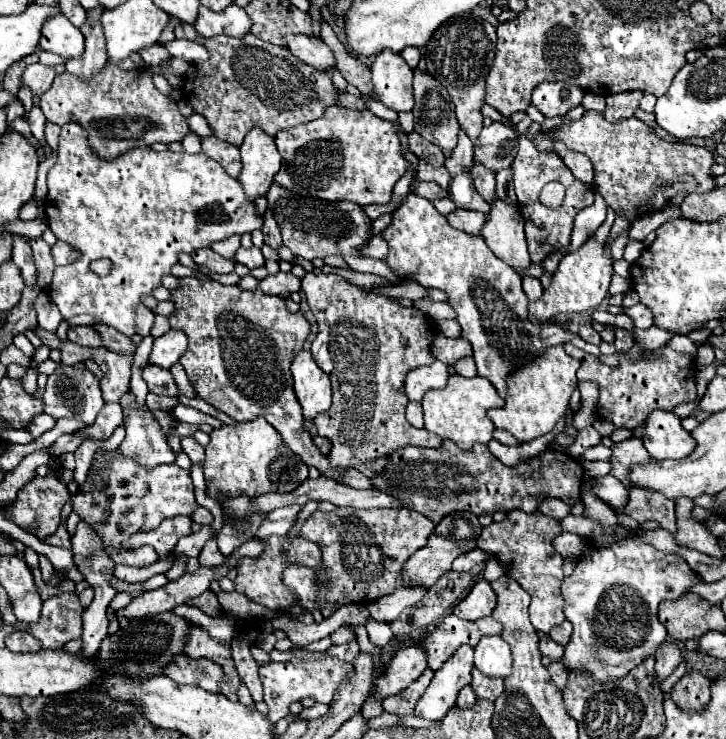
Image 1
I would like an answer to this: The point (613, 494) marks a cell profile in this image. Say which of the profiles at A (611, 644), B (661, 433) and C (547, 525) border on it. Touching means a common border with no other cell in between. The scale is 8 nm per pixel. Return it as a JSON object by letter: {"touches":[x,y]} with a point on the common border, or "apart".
{"A":{"touches":[602,500]},"B":"apart","C":"apart"}

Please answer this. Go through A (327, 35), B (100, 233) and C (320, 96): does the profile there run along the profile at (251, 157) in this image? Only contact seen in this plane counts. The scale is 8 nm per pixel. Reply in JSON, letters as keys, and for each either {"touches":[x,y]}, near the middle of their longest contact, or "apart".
{"A":"apart","B":{"touches":[243,190]},"C":{"touches":[257,127]}}

